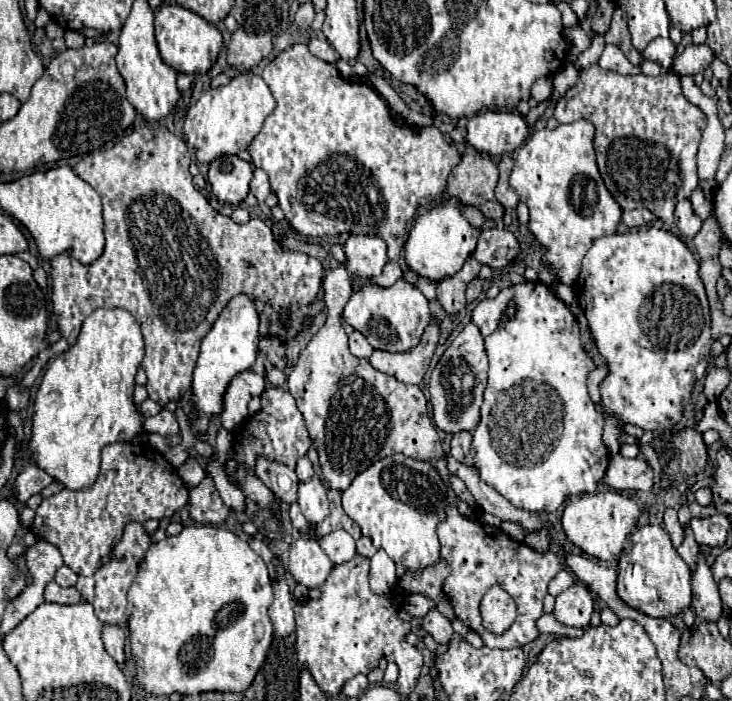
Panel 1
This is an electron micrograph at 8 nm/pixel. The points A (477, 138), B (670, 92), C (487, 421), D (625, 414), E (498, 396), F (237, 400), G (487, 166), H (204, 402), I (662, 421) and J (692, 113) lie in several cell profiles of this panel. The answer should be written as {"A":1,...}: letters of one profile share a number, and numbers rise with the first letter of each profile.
{"A":1,"B":2,"C":3,"D":4,"E":3,"F":5,"G":6,"H":7,"I":4,"J":2}

